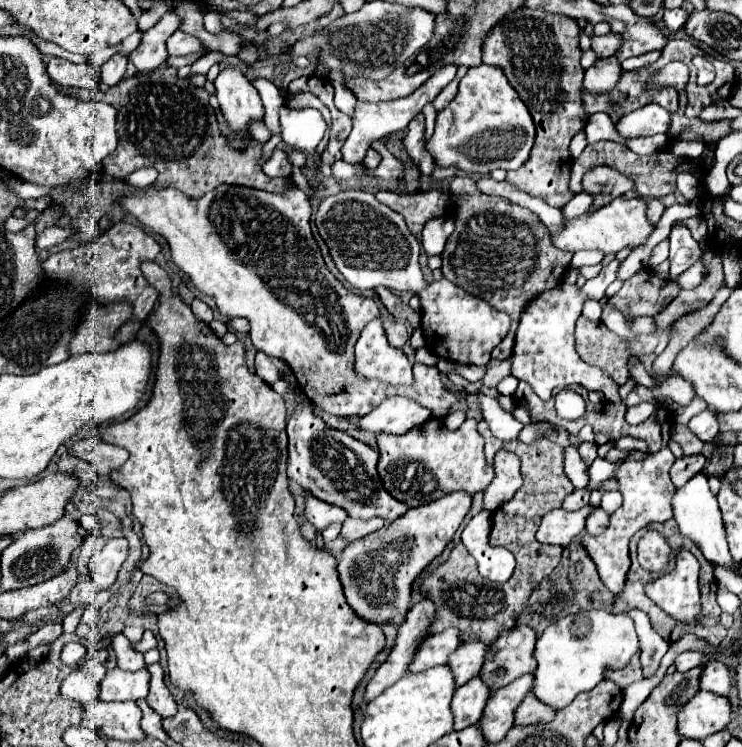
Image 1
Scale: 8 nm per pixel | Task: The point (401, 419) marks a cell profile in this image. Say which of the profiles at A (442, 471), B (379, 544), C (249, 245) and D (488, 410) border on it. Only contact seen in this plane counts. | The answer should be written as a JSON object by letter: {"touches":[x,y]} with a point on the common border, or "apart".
{"A":{"touches":[403,433]},"B":"apart","C":{"touches":[403,396]},"D":"apart"}

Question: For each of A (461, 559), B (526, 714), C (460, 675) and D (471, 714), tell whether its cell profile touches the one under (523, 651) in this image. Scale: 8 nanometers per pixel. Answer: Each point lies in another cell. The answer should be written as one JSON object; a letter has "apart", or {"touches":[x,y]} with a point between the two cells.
{"A":{"touches":[500,634]},"B":"apart","C":{"touches":[483,660]},"D":{"touches":[484,684]}}

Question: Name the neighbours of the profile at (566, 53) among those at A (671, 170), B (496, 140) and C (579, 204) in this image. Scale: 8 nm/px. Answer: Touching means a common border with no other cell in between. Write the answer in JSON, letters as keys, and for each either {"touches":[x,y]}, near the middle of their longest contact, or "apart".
{"A":{"touches":[570,178]},"B":{"touches":[524,105]},"C":{"touches":[568,202]}}

